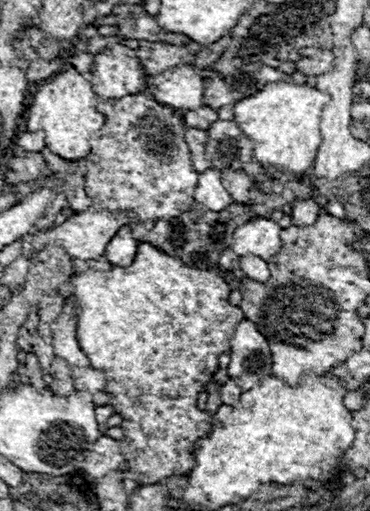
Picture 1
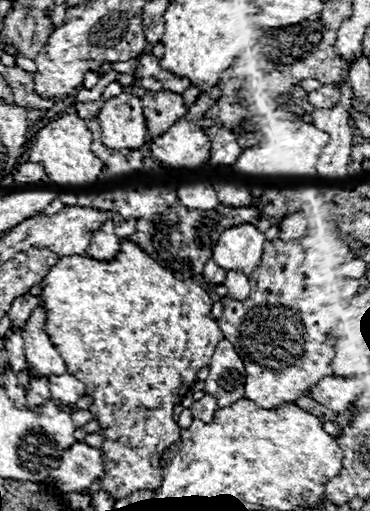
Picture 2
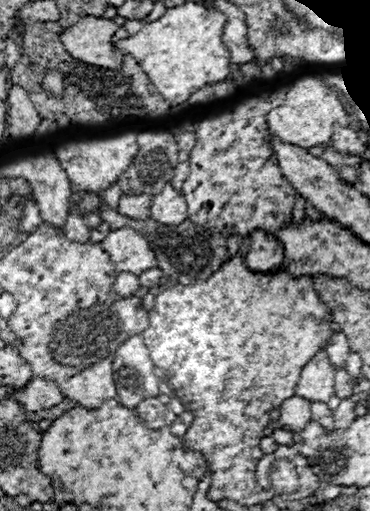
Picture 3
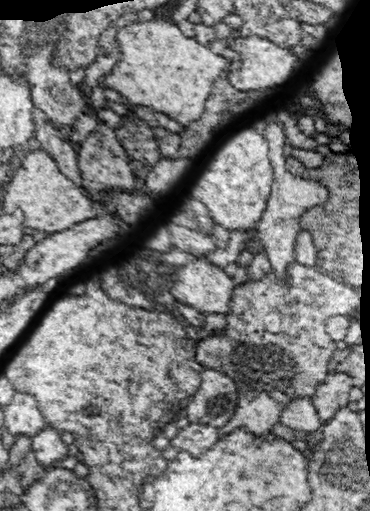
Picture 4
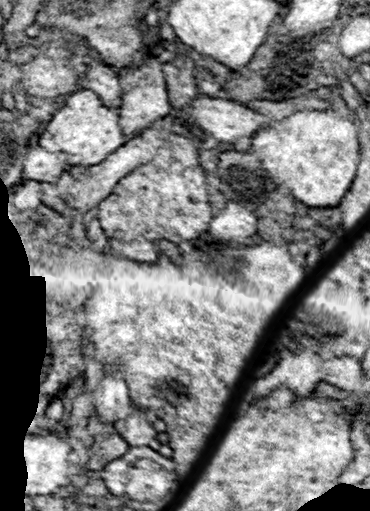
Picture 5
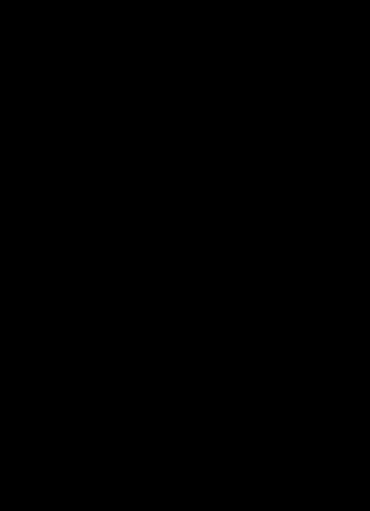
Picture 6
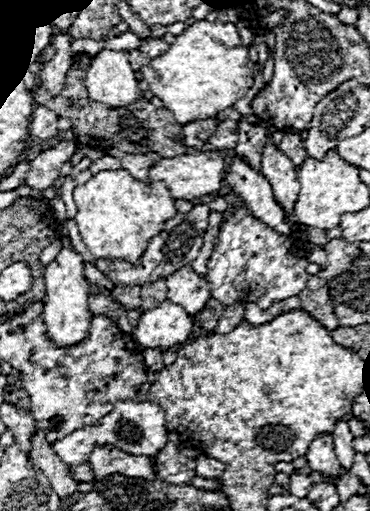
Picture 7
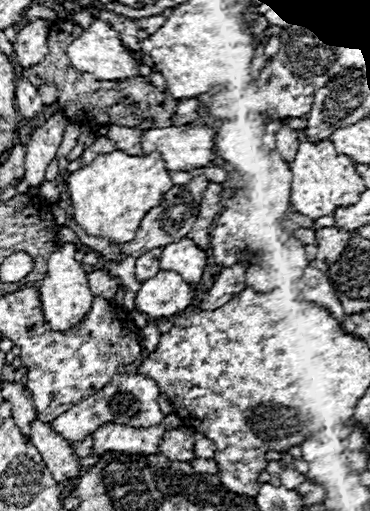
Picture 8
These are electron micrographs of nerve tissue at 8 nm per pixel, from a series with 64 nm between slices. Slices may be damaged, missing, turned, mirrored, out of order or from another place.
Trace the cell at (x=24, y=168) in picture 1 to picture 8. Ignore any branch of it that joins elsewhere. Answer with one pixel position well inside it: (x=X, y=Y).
(x=331, y=241)

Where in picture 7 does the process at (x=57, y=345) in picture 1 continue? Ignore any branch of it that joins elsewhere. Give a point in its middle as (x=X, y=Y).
(x=321, y=457)

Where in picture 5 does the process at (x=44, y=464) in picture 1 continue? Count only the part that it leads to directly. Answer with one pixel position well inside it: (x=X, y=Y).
(x=39, y=464)

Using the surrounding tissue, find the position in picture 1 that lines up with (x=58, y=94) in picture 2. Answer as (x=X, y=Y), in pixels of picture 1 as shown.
(x=55, y=51)

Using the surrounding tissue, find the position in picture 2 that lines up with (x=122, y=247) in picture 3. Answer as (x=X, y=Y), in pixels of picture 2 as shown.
(x=245, y=245)

